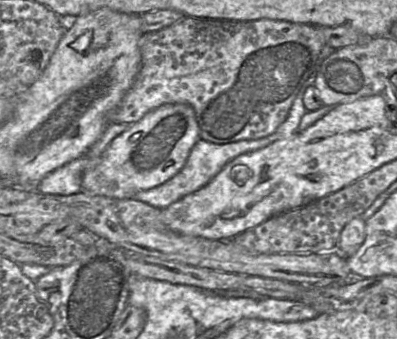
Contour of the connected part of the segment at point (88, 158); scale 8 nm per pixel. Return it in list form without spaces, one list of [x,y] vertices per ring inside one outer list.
[[[110,123],[84,155],[48,173],[38,185],[37,192],[59,196],[81,192],[84,172],[100,159],[113,139],[128,127],[124,123]]]

